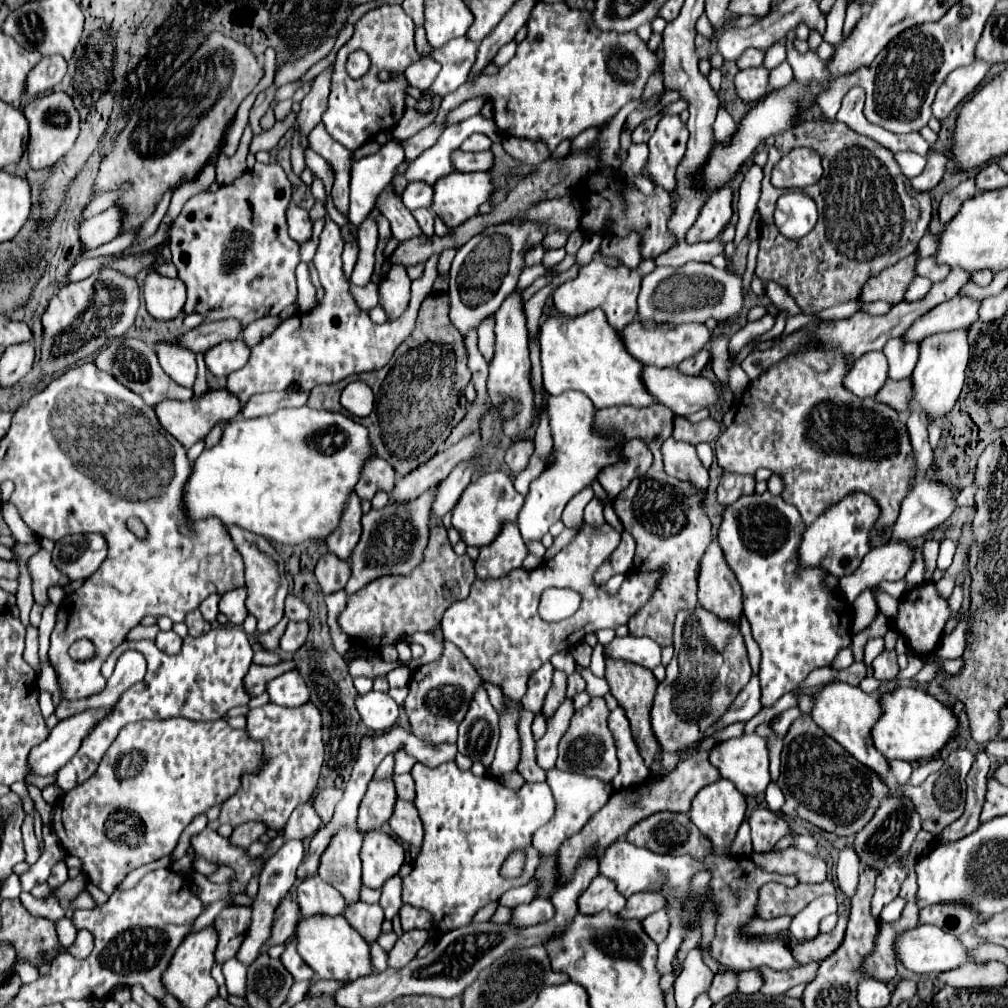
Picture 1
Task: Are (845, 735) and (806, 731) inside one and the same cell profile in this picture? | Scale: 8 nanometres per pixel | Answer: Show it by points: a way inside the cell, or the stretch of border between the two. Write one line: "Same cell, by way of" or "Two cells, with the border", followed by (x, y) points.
Two cells, with the border (811, 718), (820, 729), (826, 732), (826, 735), (829, 735), (834, 741), (842, 745), (856, 761), (869, 767), (885, 782)

